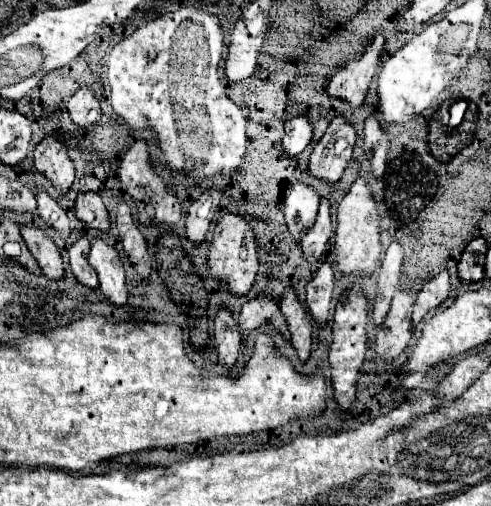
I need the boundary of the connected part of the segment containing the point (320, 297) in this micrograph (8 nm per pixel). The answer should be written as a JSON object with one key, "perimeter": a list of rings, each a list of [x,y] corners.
{"perimeter":[[[320,263],[318,271],[312,275],[310,283],[306,285],[306,305],[312,317],[324,325],[330,317],[330,303],[332,303],[332,289],[334,289],[334,271],[332,263]]]}

